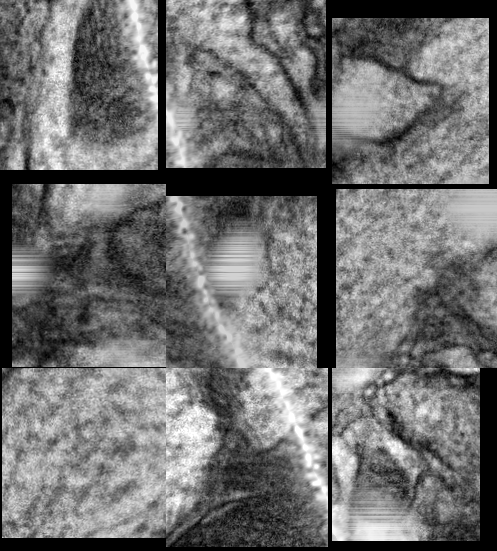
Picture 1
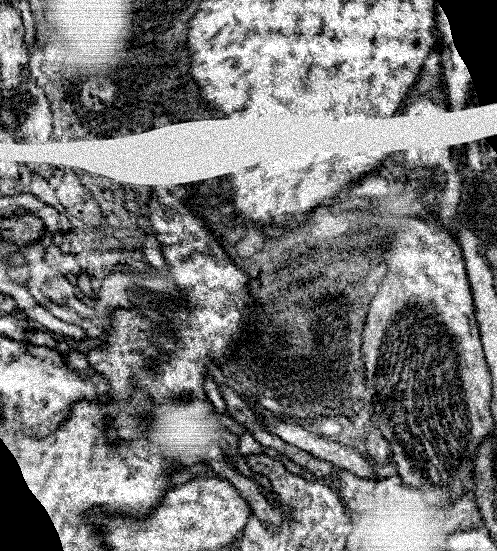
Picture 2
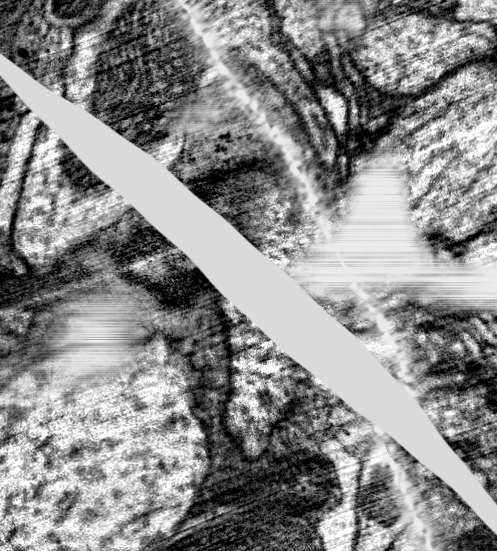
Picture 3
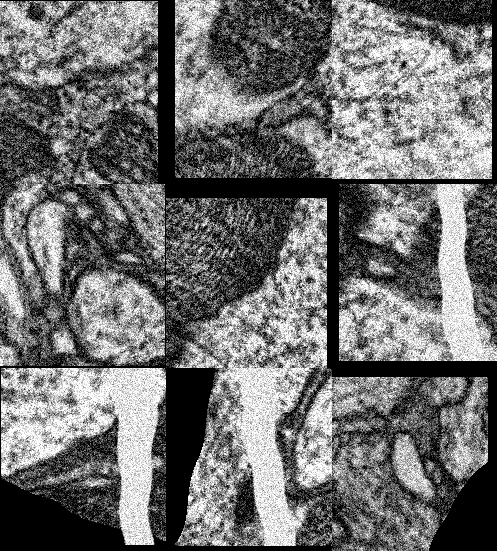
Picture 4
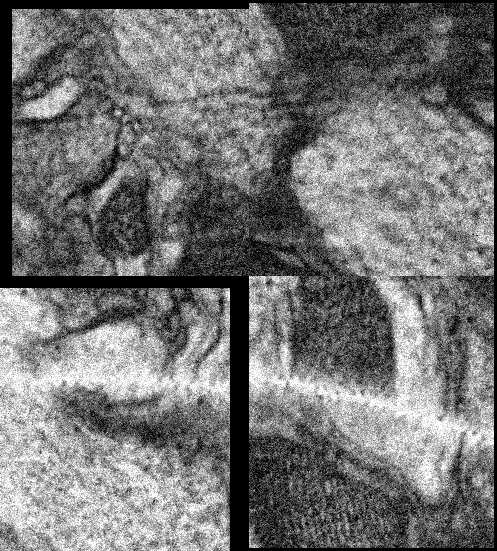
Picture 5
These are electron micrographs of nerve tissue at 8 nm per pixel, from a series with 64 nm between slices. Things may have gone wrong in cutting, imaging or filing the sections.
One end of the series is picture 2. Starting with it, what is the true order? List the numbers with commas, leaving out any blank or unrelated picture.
2, 3, 1, 5, 4

